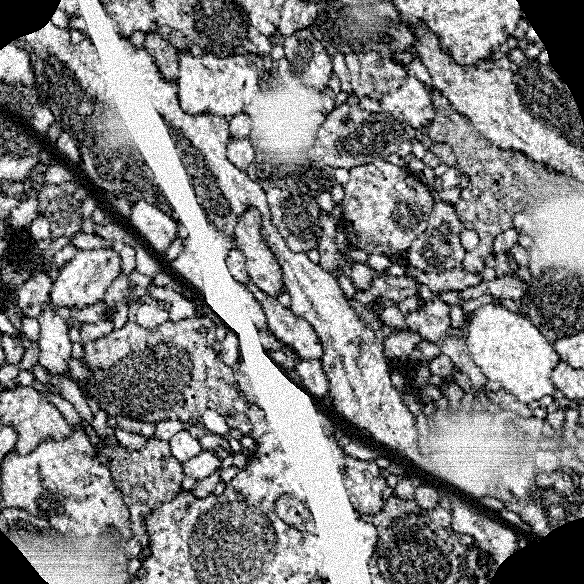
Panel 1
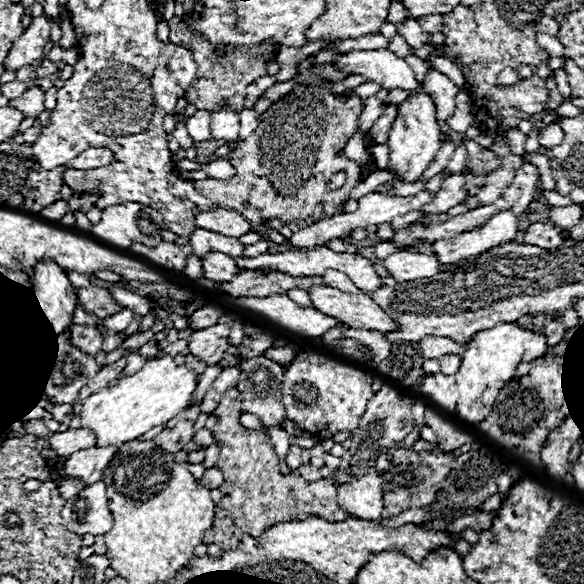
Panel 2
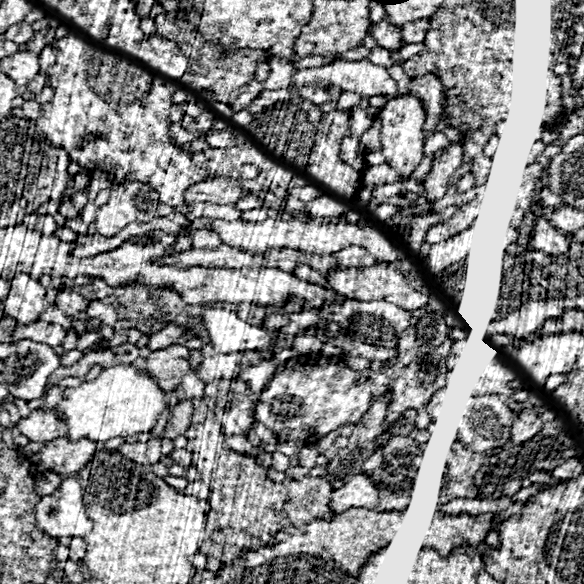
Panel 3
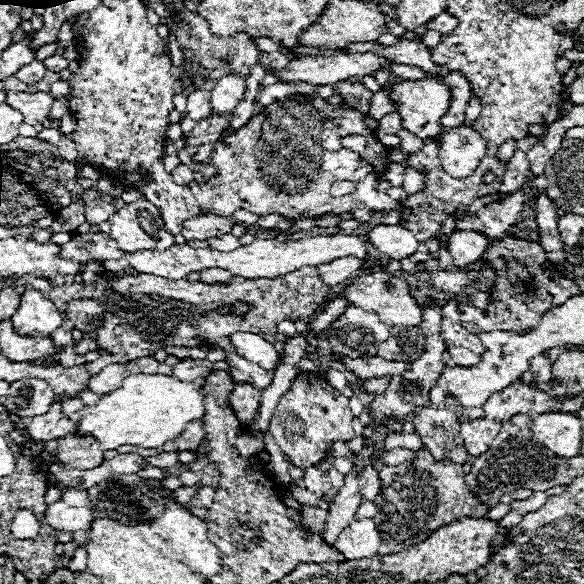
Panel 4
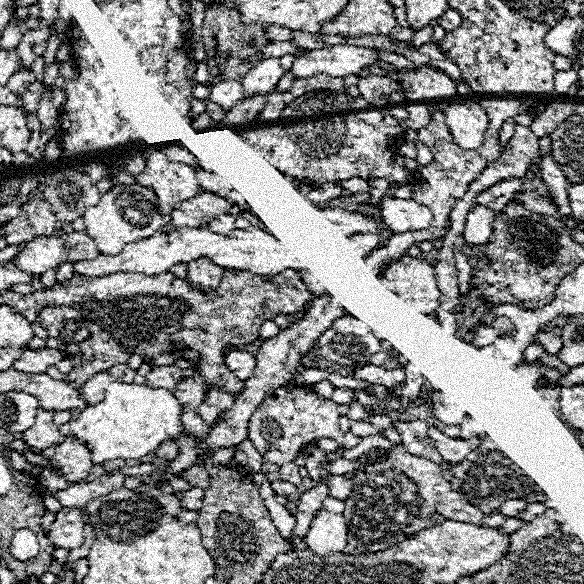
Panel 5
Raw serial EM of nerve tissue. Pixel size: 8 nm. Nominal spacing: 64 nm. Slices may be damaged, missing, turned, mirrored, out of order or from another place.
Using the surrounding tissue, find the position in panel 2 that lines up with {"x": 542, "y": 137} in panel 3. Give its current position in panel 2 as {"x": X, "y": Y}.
{"x": 535, "y": 134}

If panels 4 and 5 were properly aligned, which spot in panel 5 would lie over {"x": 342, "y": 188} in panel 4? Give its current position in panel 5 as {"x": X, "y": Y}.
{"x": 363, "y": 158}

